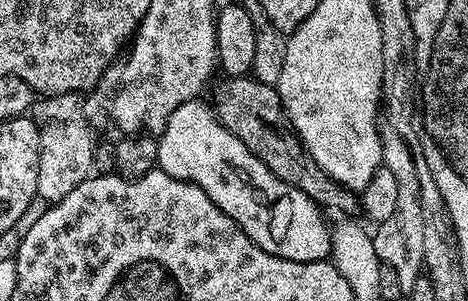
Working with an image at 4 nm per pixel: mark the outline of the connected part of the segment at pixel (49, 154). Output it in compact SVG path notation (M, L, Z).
M77 93L42 95L32 106L32 116L40 131L40 167L36 175L38 196L47 203L57 203L76 191L95 172L96 132L84 117L83 98Z

